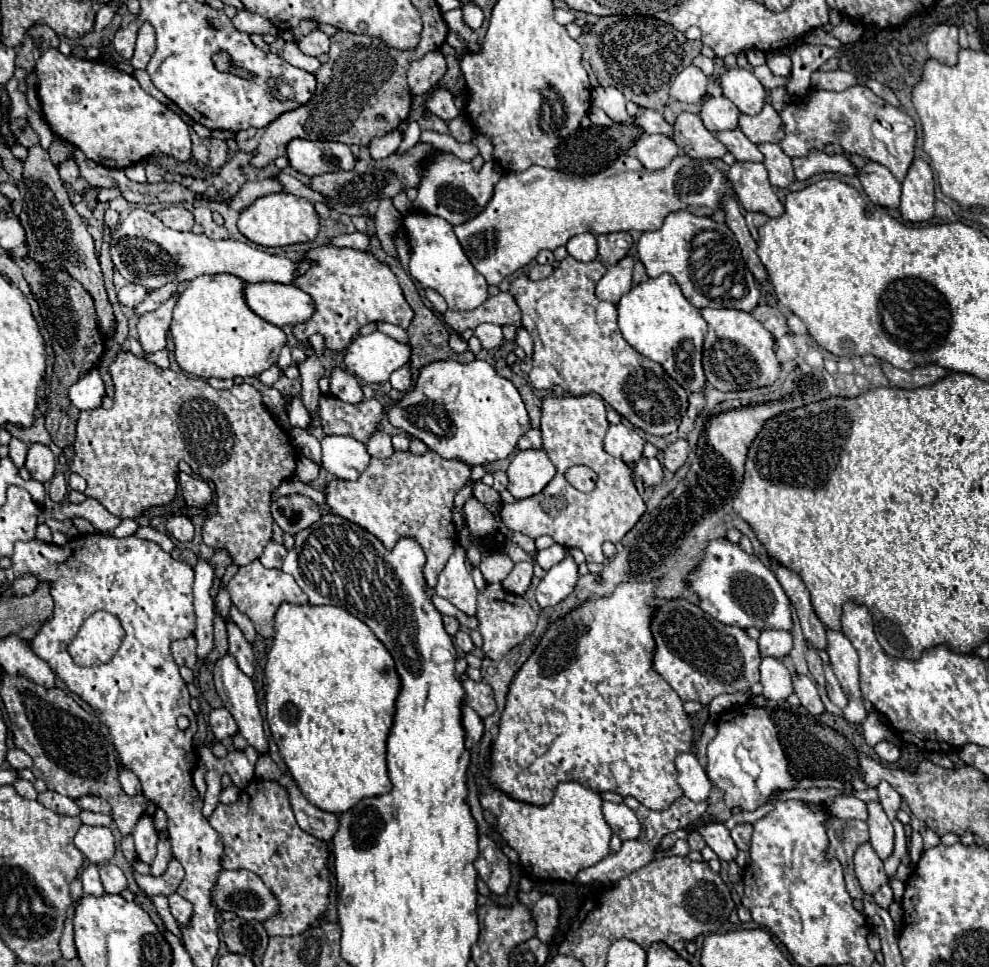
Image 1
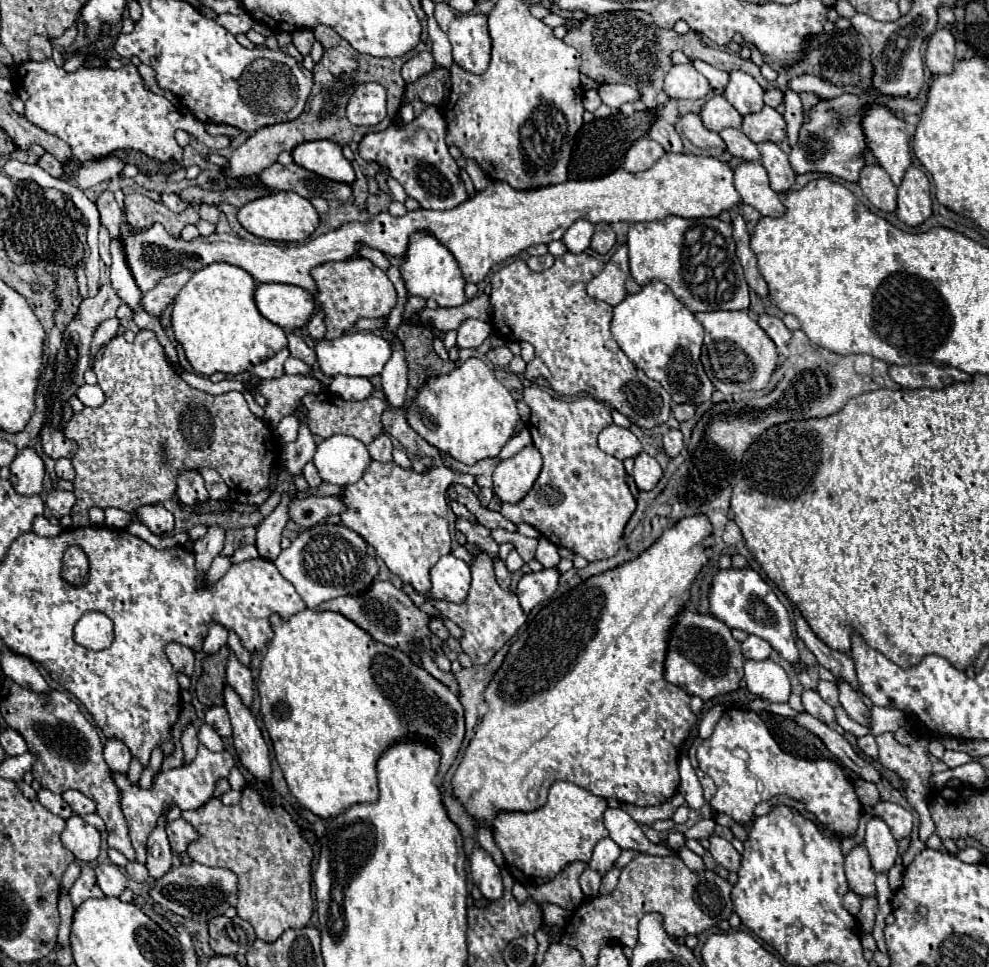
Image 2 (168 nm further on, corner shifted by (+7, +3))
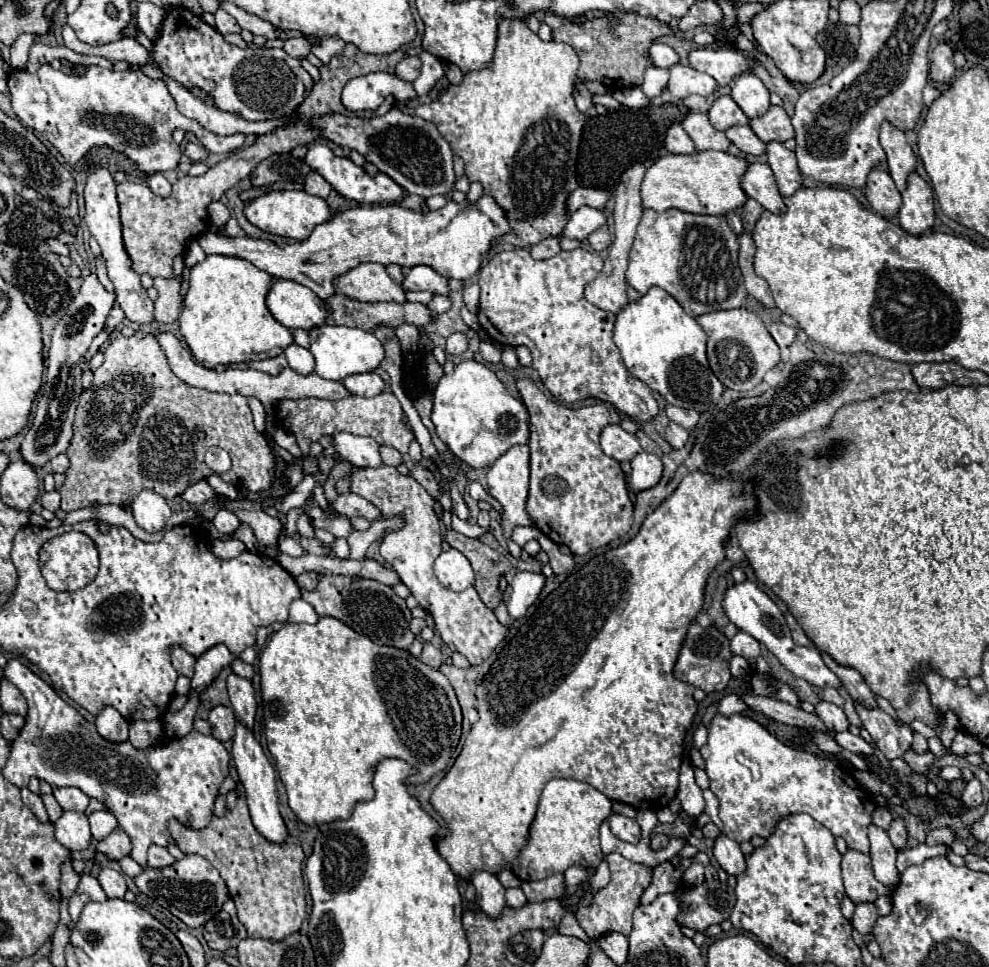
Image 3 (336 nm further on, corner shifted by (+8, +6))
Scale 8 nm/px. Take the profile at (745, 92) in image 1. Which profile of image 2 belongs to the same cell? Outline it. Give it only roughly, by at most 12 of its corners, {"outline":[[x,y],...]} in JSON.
{"outline":[[731,71],[725,99],[741,113],[763,109],[761,85]]}

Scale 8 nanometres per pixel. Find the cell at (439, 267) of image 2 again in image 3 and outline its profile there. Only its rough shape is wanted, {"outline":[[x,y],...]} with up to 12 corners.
{"outline":[[418,264],[402,278],[402,290],[450,296],[448,278]]}

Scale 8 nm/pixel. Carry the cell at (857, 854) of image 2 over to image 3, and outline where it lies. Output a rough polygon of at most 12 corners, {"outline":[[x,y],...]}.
{"outline":[[844,854],[842,878],[854,904],[894,892],[874,878],[870,856]]}

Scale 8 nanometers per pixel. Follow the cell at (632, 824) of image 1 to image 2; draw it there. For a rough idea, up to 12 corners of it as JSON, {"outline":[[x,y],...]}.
{"outline":[[623,809],[605,811],[609,837],[621,849],[647,855],[679,855],[651,843]]}

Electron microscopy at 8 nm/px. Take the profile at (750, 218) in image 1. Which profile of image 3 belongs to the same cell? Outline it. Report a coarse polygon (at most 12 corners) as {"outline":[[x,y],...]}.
{"outline":[[756,200],[742,206],[742,224],[752,232],[764,208]]}

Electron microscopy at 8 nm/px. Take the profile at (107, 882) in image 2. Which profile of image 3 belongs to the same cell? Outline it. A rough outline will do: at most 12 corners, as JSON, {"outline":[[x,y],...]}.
{"outline":[[104,866],[98,882],[108,898],[124,898],[122,872]]}

